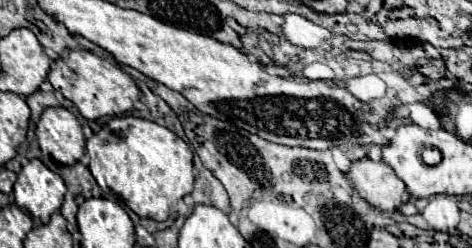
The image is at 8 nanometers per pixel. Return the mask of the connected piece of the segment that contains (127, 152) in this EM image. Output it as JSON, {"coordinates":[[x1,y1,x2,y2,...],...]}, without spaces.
{"coordinates":[[113,116,113,118,109,118,105,124,101,124,101,130,99,130,99,132,95,132,91,138,87,138,85,150,87,150,89,158,91,158,91,160,89,160,89,170,91,170,93,178,95,178,99,184,103,184,103,180,105,180,107,188,109,188,111,192,115,192,139,218,167,220,169,214,171,214,171,206,173,206,177,200,181,200,185,194,191,194,191,192,193,192,193,152,191,152,191,148,187,146,187,142,185,142,181,136,177,136,177,134,171,132,169,128,159,126,159,124,151,122,151,120,143,120,143,118,135,118,135,116]]}

